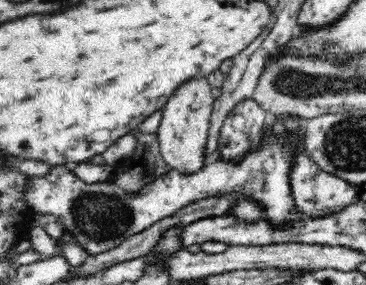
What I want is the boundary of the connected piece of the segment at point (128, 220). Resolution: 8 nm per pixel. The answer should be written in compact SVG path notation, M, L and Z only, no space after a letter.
M290 114L269 116L259 144L241 156L241 160L218 159L190 175L170 169L139 192L125 192L111 182L87 184L73 174L70 167L57 165L43 176L27 176L23 201L35 213L56 216L58 222L65 224L65 229L74 236L77 244L90 255L119 246L125 238L175 214L188 204L229 193L243 193L259 202L265 221L269 221L275 229L292 227L303 218L292 195L290 174L304 140L304 123L303 118Z

